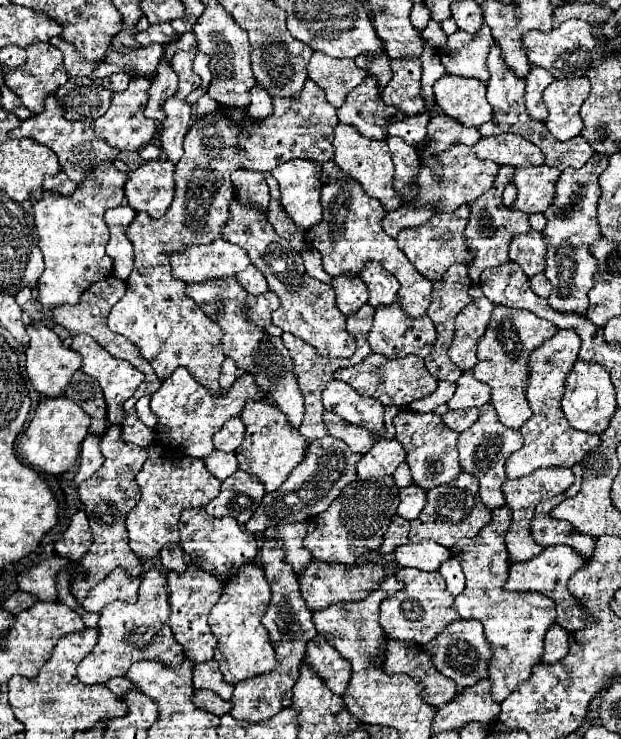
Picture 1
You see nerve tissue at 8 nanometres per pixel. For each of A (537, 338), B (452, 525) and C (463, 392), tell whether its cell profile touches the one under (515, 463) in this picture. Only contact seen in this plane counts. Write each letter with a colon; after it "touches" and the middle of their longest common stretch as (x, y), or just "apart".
A: touches (527, 380)
B: apart
C: apart

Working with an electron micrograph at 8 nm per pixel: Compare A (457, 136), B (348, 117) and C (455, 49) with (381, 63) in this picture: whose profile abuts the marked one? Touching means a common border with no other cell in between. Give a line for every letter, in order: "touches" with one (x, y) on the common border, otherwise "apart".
A: apart
B: touches (376, 82)
C: apart

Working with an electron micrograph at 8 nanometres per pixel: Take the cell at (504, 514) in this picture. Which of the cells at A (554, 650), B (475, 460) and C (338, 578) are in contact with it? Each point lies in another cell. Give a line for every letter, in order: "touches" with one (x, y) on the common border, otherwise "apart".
A: touches (543, 639)
B: touches (498, 508)
C: apart

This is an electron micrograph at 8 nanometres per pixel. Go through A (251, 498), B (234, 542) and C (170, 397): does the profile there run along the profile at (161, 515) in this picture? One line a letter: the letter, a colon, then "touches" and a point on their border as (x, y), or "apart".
A: touches (214, 496)
B: touches (179, 519)
C: touches (178, 451)

